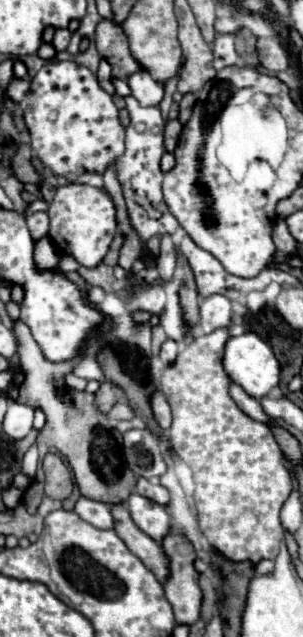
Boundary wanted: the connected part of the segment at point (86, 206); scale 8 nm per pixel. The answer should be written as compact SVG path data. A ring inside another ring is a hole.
M69 184L61 186L49 204L47 210L51 218L49 238L53 240L59 254L71 254L81 266L93 268L97 266L117 234L117 218L115 218L115 204L111 196L103 188L95 188L89 184Z

